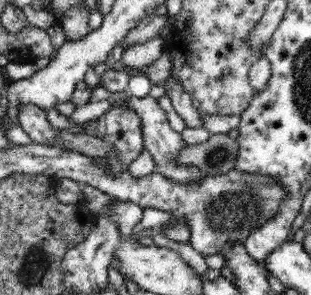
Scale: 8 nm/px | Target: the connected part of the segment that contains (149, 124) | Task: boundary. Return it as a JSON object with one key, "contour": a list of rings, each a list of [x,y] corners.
{"contour":[[[119,94],[110,102],[113,105],[112,107],[118,105],[120,108],[131,109],[139,117],[143,145],[147,147],[155,161],[154,172],[160,172],[162,175],[182,183],[195,182],[203,177],[193,167],[186,169],[185,167],[181,167],[181,165],[173,163],[173,157],[177,154],[177,151],[180,151],[187,144],[182,140],[180,133],[172,130],[172,127],[168,123],[168,118],[166,118],[166,111],[160,108],[156,99],[151,97],[139,99],[135,96],[126,97],[125,99],[123,94]]]}

